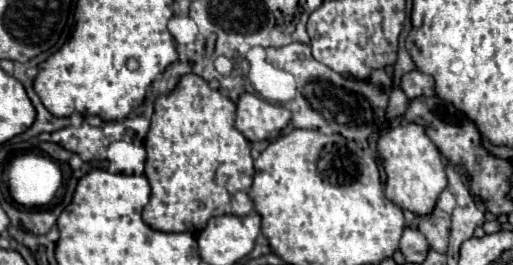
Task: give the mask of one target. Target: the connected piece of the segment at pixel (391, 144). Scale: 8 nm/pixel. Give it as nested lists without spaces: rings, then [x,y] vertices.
[[[400,124],[396,128],[390,128],[386,134],[382,134],[376,142],[376,148],[380,152],[380,158],[384,162],[386,172],[386,196],[398,204],[400,208],[406,208],[414,214],[430,214],[440,192],[446,188],[446,170],[442,162],[442,154],[432,140],[428,140],[428,134],[420,124]]]

